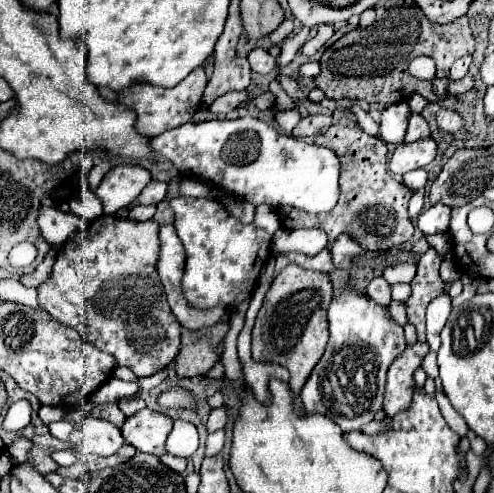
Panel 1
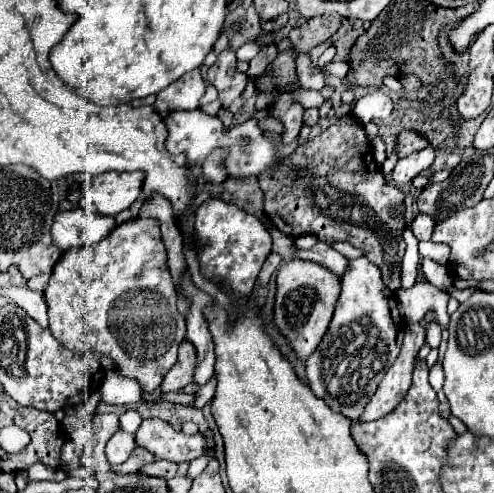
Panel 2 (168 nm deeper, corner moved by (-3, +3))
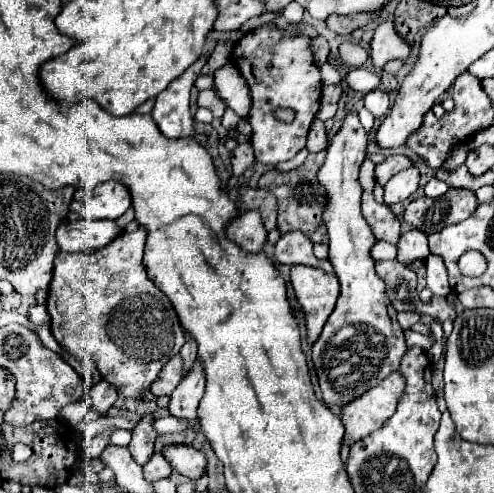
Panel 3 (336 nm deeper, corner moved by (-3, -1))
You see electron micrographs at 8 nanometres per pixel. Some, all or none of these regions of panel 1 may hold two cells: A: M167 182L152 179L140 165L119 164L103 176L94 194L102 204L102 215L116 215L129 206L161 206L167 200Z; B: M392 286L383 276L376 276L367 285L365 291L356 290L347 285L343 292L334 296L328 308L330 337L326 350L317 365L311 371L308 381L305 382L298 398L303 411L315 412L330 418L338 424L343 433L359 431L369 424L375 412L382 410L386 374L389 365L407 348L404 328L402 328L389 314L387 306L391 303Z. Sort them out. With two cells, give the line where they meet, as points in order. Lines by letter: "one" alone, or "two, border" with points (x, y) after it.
A: two, border (151, 178), (140, 192), (130, 206)
B: two, border (365, 290), (375, 300), (386, 308)

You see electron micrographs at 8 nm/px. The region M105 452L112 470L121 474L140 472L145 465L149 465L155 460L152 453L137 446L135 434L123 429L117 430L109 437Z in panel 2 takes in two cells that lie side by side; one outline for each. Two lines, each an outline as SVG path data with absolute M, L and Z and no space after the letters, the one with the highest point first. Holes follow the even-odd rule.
M119 429L109 437L105 447L105 454L111 466L118 465L130 457L132 450L137 447L135 434Z
M137 446L132 450L128 460L119 463L118 465L113 465L112 470L121 474L140 472L145 465L153 463L154 460L155 457L152 453L149 453L146 449Z

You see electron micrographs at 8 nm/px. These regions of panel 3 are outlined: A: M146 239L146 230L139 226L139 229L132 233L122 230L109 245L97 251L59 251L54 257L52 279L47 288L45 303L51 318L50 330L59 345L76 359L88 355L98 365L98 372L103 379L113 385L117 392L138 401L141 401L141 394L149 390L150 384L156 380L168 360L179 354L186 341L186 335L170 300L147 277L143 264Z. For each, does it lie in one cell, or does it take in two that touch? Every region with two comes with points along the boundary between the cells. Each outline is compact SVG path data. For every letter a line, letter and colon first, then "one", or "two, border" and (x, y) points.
A: one

